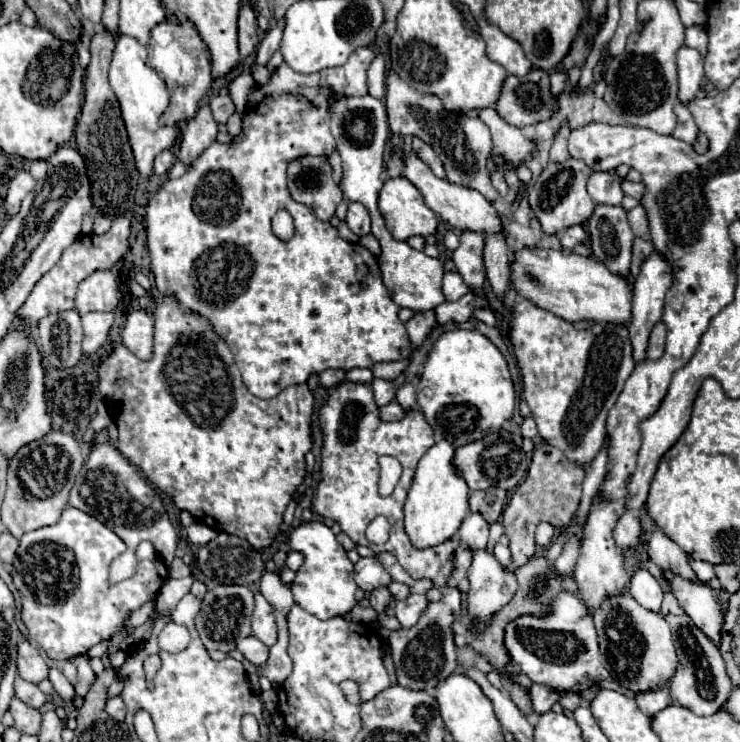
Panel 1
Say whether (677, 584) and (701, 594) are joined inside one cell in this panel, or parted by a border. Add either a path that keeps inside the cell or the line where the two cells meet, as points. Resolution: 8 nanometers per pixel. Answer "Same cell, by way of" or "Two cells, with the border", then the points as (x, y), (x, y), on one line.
Same cell, by way of (688, 593)

